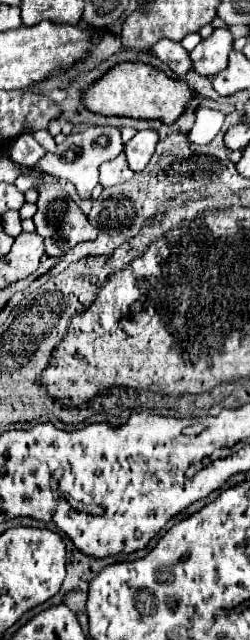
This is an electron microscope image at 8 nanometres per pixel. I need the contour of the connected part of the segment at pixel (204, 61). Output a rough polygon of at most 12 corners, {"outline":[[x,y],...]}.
{"outline":[[215,29],[193,51],[193,71],[217,75],[227,63],[233,35]]}

